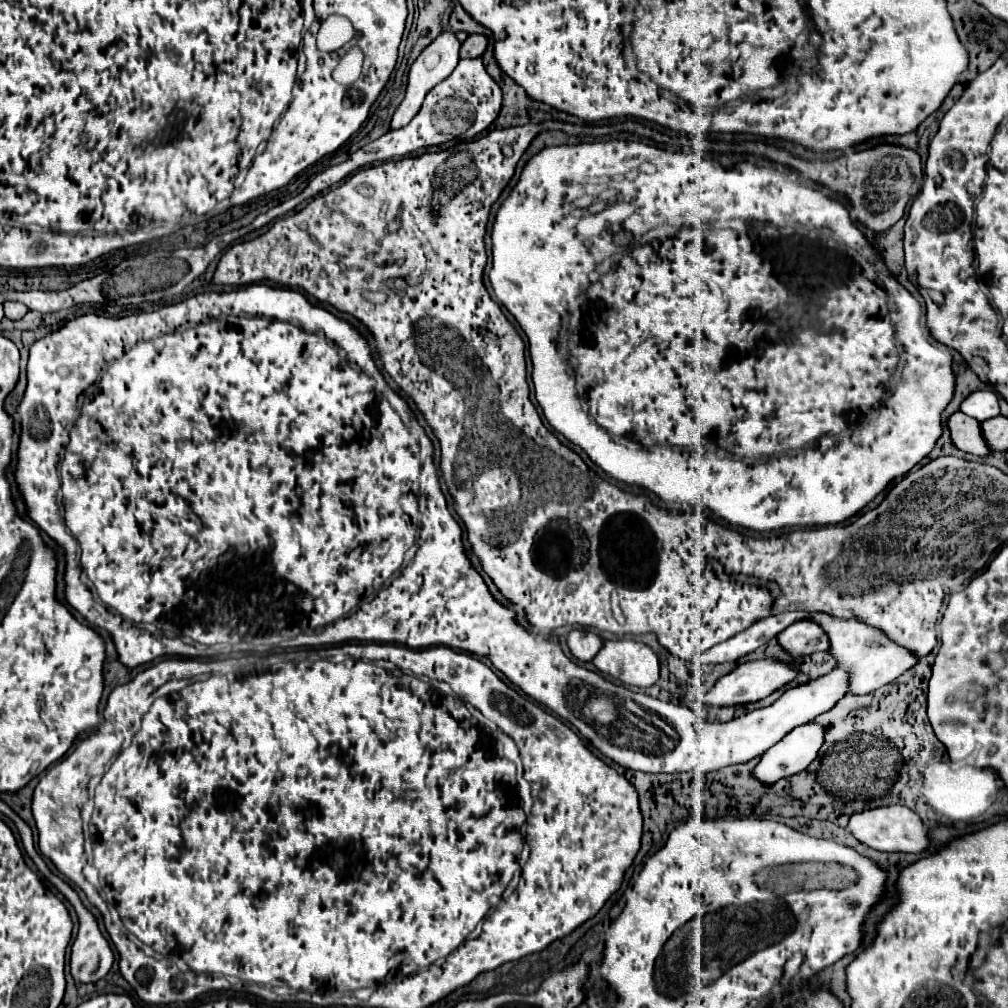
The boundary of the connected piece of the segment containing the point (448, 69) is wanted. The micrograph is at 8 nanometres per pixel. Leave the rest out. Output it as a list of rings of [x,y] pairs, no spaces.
[[[442,32],[432,44],[428,44],[428,46],[420,52],[420,56],[418,56],[418,58],[414,60],[414,64],[410,66],[406,96],[404,96],[404,100],[400,102],[400,106],[396,108],[396,112],[394,112],[394,116],[392,116],[390,130],[396,130],[396,128],[406,126],[406,124],[416,116],[416,112],[420,110],[420,106],[422,106],[424,96],[428,94],[428,90],[432,90],[438,82],[442,82],[444,78],[448,78],[448,74],[452,74],[452,70],[456,68],[456,62],[460,60],[460,58],[458,58],[458,50],[460,50],[460,42],[456,40],[454,32]]]

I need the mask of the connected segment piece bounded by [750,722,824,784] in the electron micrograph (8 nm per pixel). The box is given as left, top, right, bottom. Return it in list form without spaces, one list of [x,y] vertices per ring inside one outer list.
[[[816,724],[796,726],[778,744],[760,756],[760,762],[752,768],[752,776],[762,784],[774,784],[780,778],[794,776],[808,768],[808,764],[818,756],[824,740],[824,730]]]

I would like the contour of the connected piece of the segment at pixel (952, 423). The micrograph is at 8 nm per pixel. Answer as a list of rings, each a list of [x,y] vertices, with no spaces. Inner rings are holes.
[[[954,412],[954,414],[948,418],[946,424],[948,424],[948,428],[950,428],[952,442],[954,442],[962,452],[978,454],[978,456],[990,454],[984,438],[982,438],[980,422],[976,422],[974,418],[964,416],[962,412]]]

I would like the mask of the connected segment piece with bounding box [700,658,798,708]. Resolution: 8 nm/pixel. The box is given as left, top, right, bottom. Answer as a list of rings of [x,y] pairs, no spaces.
[[[754,660],[754,662],[744,662],[740,666],[736,666],[730,674],[722,676],[712,690],[708,690],[700,700],[706,706],[740,706],[740,704],[750,704],[750,702],[758,702],[766,696],[770,696],[774,690],[782,688],[784,684],[788,684],[790,680],[794,680],[798,676],[798,670],[794,666],[782,664],[778,660]]]

